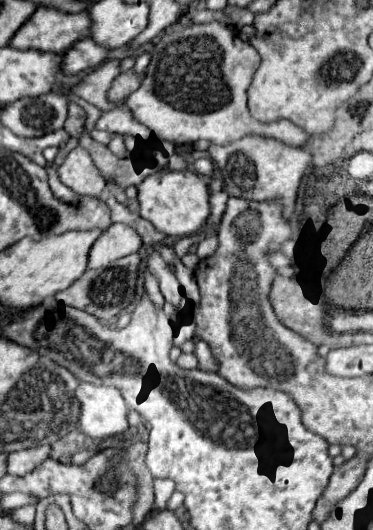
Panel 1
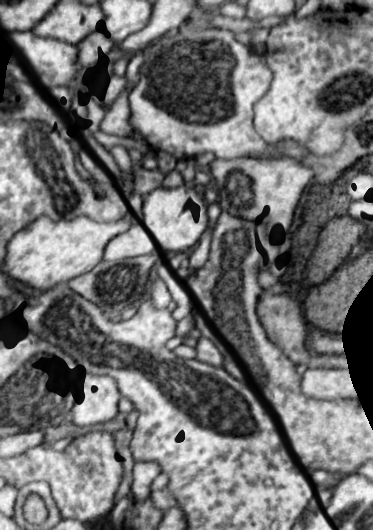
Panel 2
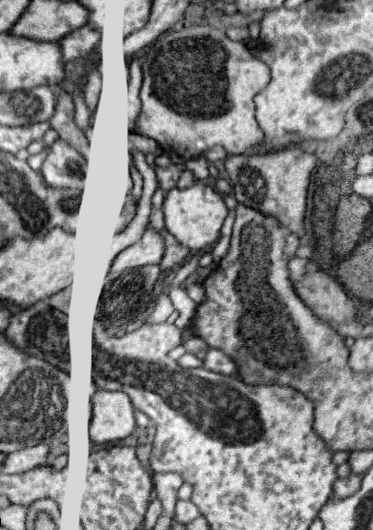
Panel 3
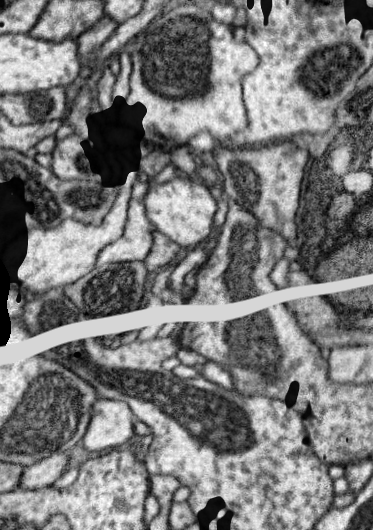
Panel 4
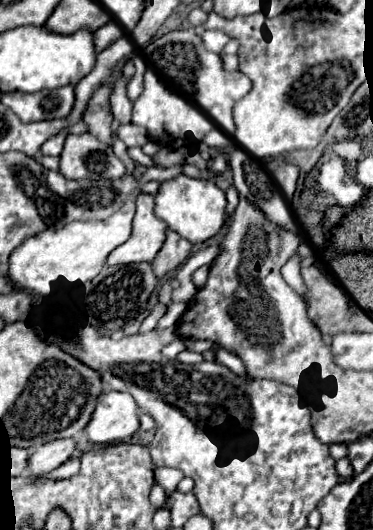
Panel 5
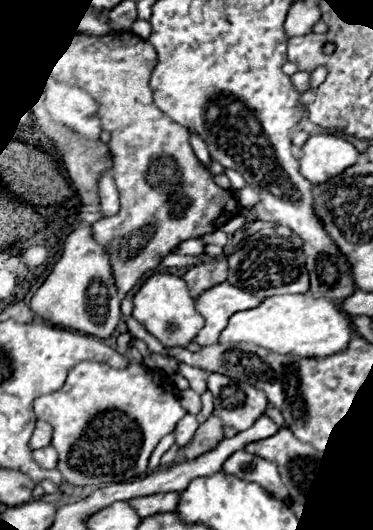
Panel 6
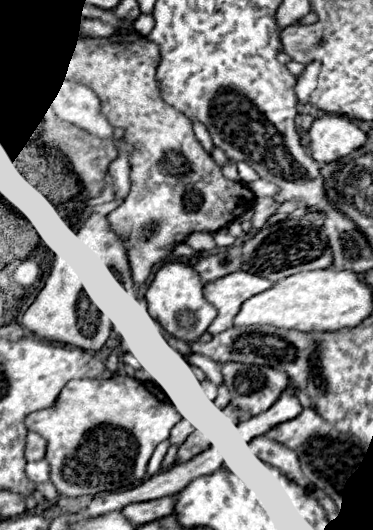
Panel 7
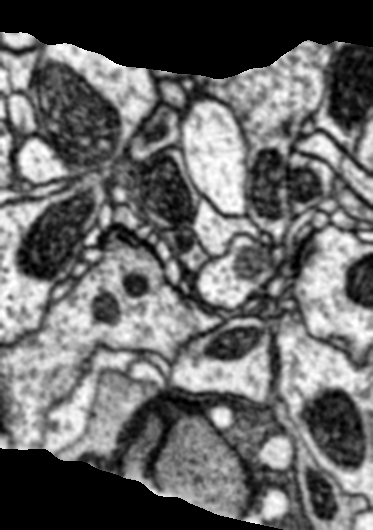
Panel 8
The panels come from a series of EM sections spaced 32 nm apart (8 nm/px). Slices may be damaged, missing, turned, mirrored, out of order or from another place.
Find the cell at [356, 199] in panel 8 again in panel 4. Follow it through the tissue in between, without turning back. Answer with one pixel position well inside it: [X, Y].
[80, 118]

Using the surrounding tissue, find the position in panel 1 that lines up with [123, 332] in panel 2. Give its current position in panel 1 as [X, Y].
[124, 341]

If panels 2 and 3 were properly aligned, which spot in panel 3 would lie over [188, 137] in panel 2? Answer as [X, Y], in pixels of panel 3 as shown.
[196, 133]

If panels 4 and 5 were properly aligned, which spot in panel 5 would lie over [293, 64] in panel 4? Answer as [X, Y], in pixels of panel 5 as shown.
[286, 83]

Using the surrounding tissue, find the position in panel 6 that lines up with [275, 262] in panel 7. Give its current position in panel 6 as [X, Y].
[258, 278]

